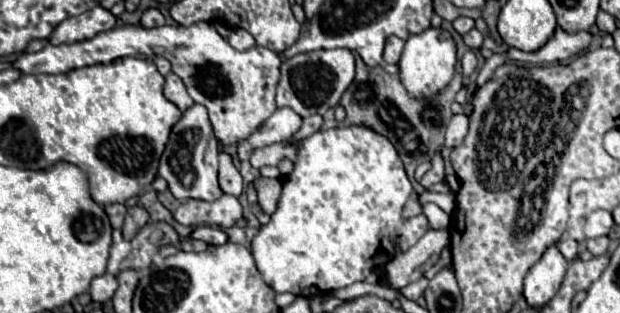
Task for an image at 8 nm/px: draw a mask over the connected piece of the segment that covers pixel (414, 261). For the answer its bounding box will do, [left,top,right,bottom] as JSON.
[387,229,449,289]

